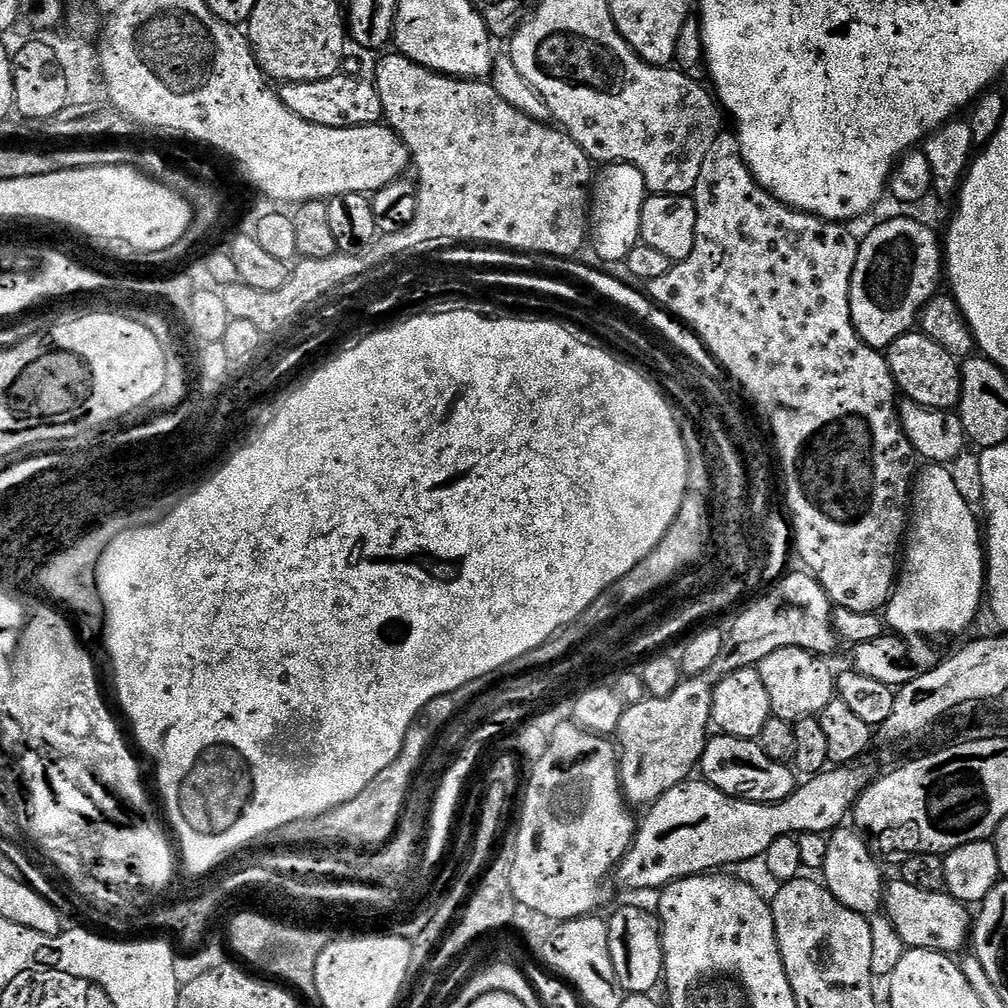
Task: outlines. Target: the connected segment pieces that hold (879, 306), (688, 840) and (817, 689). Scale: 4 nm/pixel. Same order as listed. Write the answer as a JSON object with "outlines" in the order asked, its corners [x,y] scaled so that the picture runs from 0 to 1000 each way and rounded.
{"outlines":[[[[889,214],[863,227],[861,235],[853,238],[851,260],[843,280],[843,312],[855,339],[870,347],[880,347],[888,337],[895,335],[895,331],[906,328],[919,299],[934,289],[938,270],[934,235],[931,230],[929,234],[928,228],[920,226],[915,219],[904,218],[901,214]]],[[[829,760],[810,769],[803,769],[776,796],[771,798],[749,798],[743,794],[733,794],[716,784],[709,782],[697,772],[684,772],[678,778],[669,780],[657,788],[650,798],[634,814],[631,830],[623,841],[623,846],[616,851],[609,866],[619,881],[628,881],[631,885],[639,885],[642,881],[657,883],[670,873],[682,869],[697,869],[707,863],[718,863],[721,857],[734,857],[737,853],[753,854],[760,843],[773,829],[785,829],[796,825],[816,825],[824,827],[842,813],[849,801],[849,793],[861,781],[863,769],[854,760]]],[[[795,643],[768,645],[768,649],[756,653],[752,666],[760,681],[760,688],[764,688],[766,708],[787,716],[813,711],[813,706],[819,704],[829,690],[830,668],[825,667],[821,658],[818,652],[809,651],[807,647]]]]}

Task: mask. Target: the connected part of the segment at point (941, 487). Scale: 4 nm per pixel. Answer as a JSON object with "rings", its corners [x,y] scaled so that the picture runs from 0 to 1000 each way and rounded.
{"rings":[[[922,459],[921,464],[912,465],[911,475],[907,480],[907,487],[903,492],[903,519],[899,524],[899,543],[895,548],[895,559],[891,563],[891,574],[885,584],[885,589],[881,593],[879,600],[879,619],[888,630],[898,633],[930,633],[929,631],[952,631],[968,615],[968,610],[972,607],[972,599],[978,595],[978,544],[974,539],[974,520],[968,517],[968,512],[964,509],[964,504],[960,501],[958,493],[952,489],[952,484],[948,481],[946,473],[940,469],[941,465],[935,460]]]}

